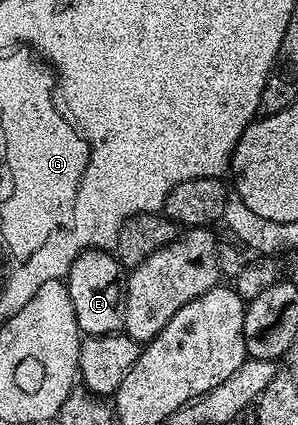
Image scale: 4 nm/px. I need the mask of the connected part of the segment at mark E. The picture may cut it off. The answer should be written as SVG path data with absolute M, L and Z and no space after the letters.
M85 249L74 255L73 263L69 266L67 286L71 293L71 305L75 305L75 321L82 336L115 335L124 328L123 266L115 254L105 249Z

